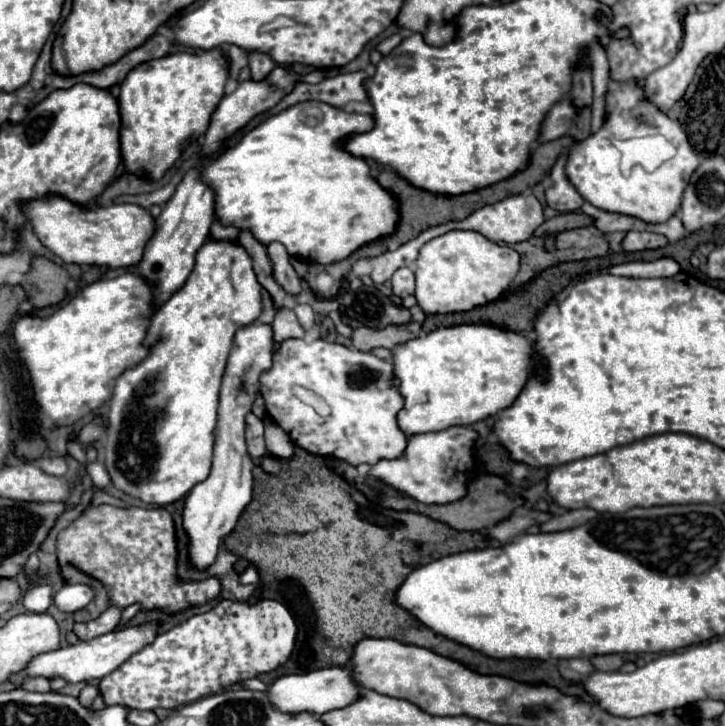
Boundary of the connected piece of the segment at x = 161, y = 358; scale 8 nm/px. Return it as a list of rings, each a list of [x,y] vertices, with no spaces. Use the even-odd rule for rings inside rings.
[[[208,238],[202,248],[198,250],[196,254],[196,266],[192,270],[192,274],[188,276],[188,280],[184,282],[184,286],[180,290],[176,290],[168,302],[164,302],[154,318],[152,318],[152,324],[150,324],[150,330],[148,330],[148,336],[146,336],[146,344],[150,346],[150,356],[146,360],[142,360],[136,368],[132,370],[126,370],[116,382],[114,382],[114,392],[112,392],[112,398],[108,400],[108,430],[106,430],[106,440],[104,440],[104,456],[106,456],[106,468],[108,468],[108,474],[112,478],[112,484],[146,502],[146,504],[156,504],[156,506],[166,506],[166,504],[172,504],[180,498],[184,498],[190,488],[198,482],[202,482],[208,474],[210,474],[210,466],[212,466],[212,454],[214,454],[214,430],[216,430],[216,424],[218,424],[218,392],[220,392],[220,384],[222,384],[222,376],[224,376],[224,368],[226,368],[226,360],[228,360],[228,354],[232,350],[232,338],[236,334],[238,328],[242,326],[250,326],[258,320],[258,316],[262,314],[262,286],[256,278],[256,272],[254,272],[254,266],[252,266],[252,256],[246,252],[244,246],[236,244],[236,242],[228,242],[228,240],[212,240]]]

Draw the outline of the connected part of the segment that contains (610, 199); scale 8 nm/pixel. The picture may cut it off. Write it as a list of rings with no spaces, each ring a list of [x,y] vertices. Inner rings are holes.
[[[610,82],[606,108],[608,108],[608,118],[604,126],[598,130],[598,134],[570,148],[566,164],[566,174],[570,182],[582,194],[584,200],[588,200],[600,210],[634,216],[648,224],[668,222],[680,208],[682,194],[686,190],[686,184],[690,182],[690,176],[700,166],[700,154],[690,146],[678,122],[658,112],[648,100],[642,100],[642,90],[638,88],[638,82],[628,82],[628,84]]]

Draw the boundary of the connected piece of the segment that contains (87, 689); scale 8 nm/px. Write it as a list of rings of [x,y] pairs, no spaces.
[[[86,684],[86,686],[80,690],[80,696],[78,696],[78,700],[80,700],[80,704],[82,704],[82,706],[90,708],[96,696],[98,696],[98,690],[96,690],[96,686],[92,686],[92,684]]]

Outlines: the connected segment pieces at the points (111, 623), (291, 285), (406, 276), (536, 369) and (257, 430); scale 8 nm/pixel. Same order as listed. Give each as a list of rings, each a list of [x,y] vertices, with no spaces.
[[[110,606],[100,618],[90,620],[86,624],[76,624],[74,634],[78,634],[78,640],[92,640],[106,632],[112,632],[120,624],[120,616],[122,616],[122,610],[118,606]]]
[[[270,242],[266,246],[268,256],[272,260],[272,274],[276,278],[276,282],[288,292],[288,294],[298,294],[300,292],[300,276],[296,274],[294,266],[290,264],[290,254],[286,252],[286,248],[278,242]]]
[[[400,268],[392,276],[392,290],[396,296],[404,298],[408,294],[414,294],[414,282],[416,282],[414,270],[412,268]]]
[[[462,324],[452,328],[438,328],[420,338],[394,348],[394,372],[400,378],[400,392],[406,400],[402,412],[398,414],[398,424],[406,434],[440,432],[450,426],[470,426],[474,422],[486,420],[502,410],[506,410],[522,388],[528,384],[530,376],[548,378],[548,372],[540,358],[536,358],[534,342],[518,332],[484,326],[484,324]]]
[[[254,414],[246,416],[246,444],[248,444],[250,456],[256,460],[268,454],[268,448],[264,442],[264,422]]]

